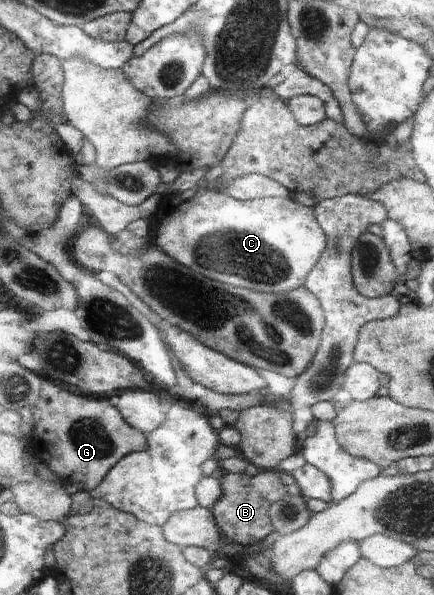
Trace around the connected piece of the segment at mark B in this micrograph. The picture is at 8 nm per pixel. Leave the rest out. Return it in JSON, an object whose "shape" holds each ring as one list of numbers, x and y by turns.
{"shape":[[260,471,254,476,244,473,226,473,224,478,221,478,222,496,211,509,214,518,218,518,218,526,222,526,222,534,228,534,232,538,232,542,246,547,264,540,273,531,269,515,270,505,286,494,286,486,280,481,279,473,277,471]]}

